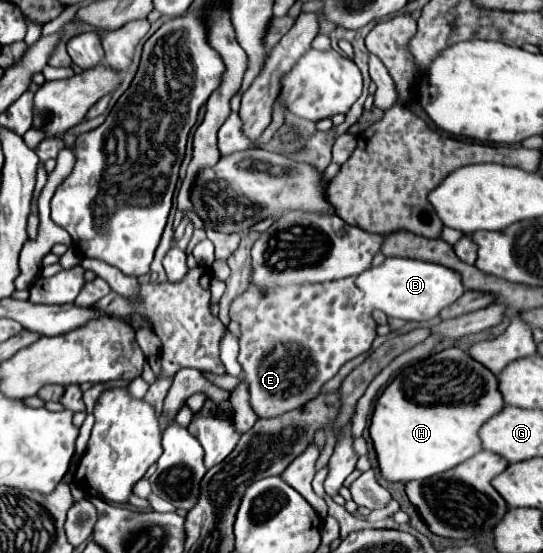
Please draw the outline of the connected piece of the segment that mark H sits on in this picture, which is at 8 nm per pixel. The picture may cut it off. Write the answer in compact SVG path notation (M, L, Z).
M457 347L443 349L423 361L403 367L401 373L383 389L383 393L375 401L375 409L371 415L369 435L377 453L381 475L387 481L407 483L453 469L467 457L473 457L477 451L481 451L477 431L487 419L499 413L499 409L503 409L503 397L497 391L497 377Z

